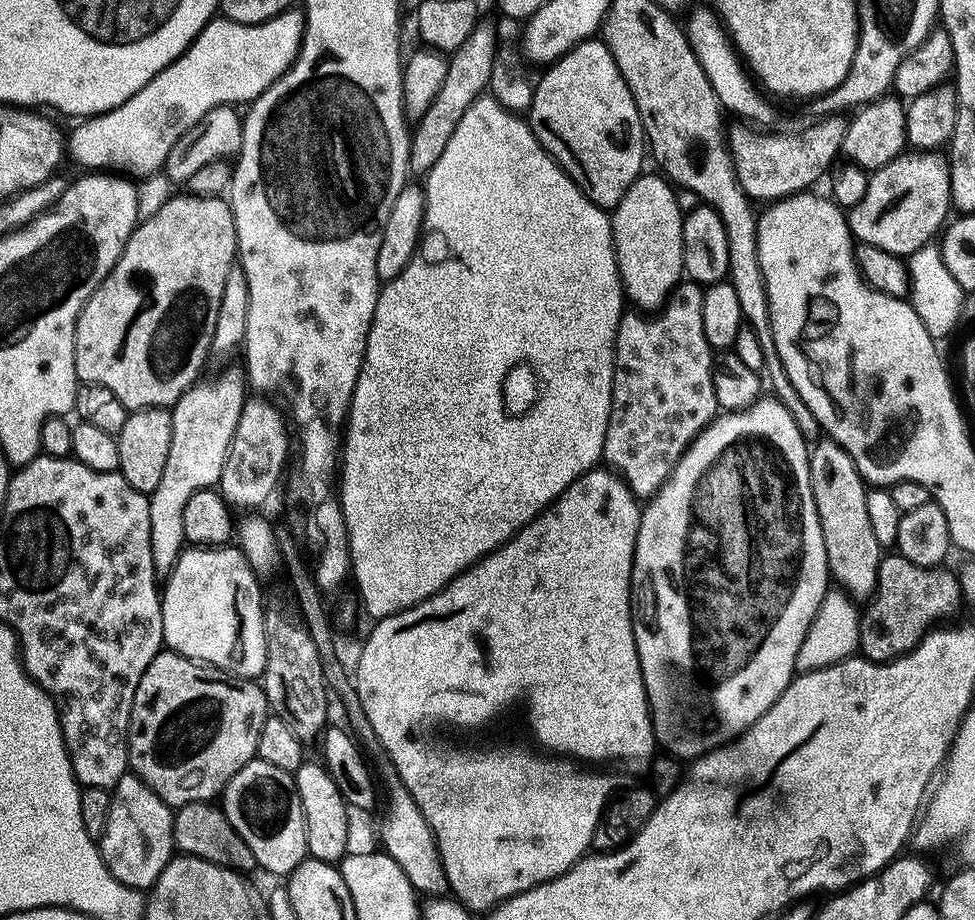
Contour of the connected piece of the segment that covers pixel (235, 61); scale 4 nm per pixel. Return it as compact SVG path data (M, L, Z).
M293 6L287 12L280 16L275 16L273 20L267 20L265 24L235 24L227 18L217 18L206 26L206 30L202 30L202 34L191 46L186 50L186 54L182 54L182 58L178 58L170 67L162 74L158 74L158 78L154 78L154 82L150 82L145 88L134 98L130 98L130 102L123 104L121 108L116 108L112 112L105 112L102 116L93 116L85 119L84 124L76 133L71 133L70 139L66 144L66 152L76 164L81 164L84 170L111 170L116 174L123 174L128 178L137 178L136 176L152 176L156 171L160 172L165 167L171 152L184 136L189 135L192 129L200 125L212 111L219 108L231 108L233 106L251 106L255 104L257 98L262 94L266 94L266 90L270 90L270 86L274 86L274 82L278 82L292 69L294 62L300 57L300 47L304 45L304 36L307 34L306 22L308 21L308 13L303 7Z

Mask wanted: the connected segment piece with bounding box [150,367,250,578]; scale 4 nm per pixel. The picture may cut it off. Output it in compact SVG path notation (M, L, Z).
M229 367L227 370L224 370L224 371L229 370L229 372L222 373L221 376L217 378L217 380L205 379L203 382L197 383L196 387L191 388L191 390L184 397L182 397L182 399L180 399L179 402L176 403L175 408L171 409L172 421L174 422L174 442L170 442L170 459L166 461L166 471L163 472L163 474L162 474L162 482L160 483L160 485L158 485L158 490L154 490L152 492L151 497L150 497L150 538L152 539L152 549L154 550L154 566L156 567L157 577L167 578L167 577L171 576L172 571L174 570L174 566L178 563L178 561L180 561L180 555L182 553L184 553L184 551L186 550L185 515L186 515L186 505L190 502L190 498L194 498L194 494L198 494L199 492L206 492L206 491L215 489L217 487L217 485L219 485L220 479L222 478L222 470L226 470L226 458L230 454L230 446L234 442L234 434L238 430L238 422L240 421L240 419L242 418L242 414L244 413L245 404L247 404L249 399L250 399L250 385L249 385L249 383L246 379L245 373L243 371L241 371L241 369L240 369L240 372L239 372L238 369L236 369L236 368L231 369L231 368L232 367Z

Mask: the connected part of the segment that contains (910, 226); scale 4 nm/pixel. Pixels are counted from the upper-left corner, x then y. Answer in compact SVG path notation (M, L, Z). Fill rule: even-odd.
M909 151L907 154L903 154L897 157L896 160L890 162L885 168L878 169L871 173L871 180L869 182L869 189L866 191L866 196L856 206L851 209L850 215L848 216L848 224L852 228L853 237L860 244L866 246L874 246L874 250L886 250L886 254L894 254L901 258L911 258L916 252L923 250L923 248L931 245L933 241L937 239L945 231L946 225L949 223L950 215L953 211L952 200L951 200L951 170L949 168L949 157L941 154L939 151Z

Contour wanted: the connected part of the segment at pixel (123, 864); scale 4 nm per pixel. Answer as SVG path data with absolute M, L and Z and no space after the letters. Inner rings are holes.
M131 774L124 776L122 782L111 793L112 805L108 808L108 825L104 828L104 837L99 837L98 847L104 864L122 882L131 888L151 890L156 887L158 878L166 866L174 859L174 822L176 817L150 786L143 784Z

